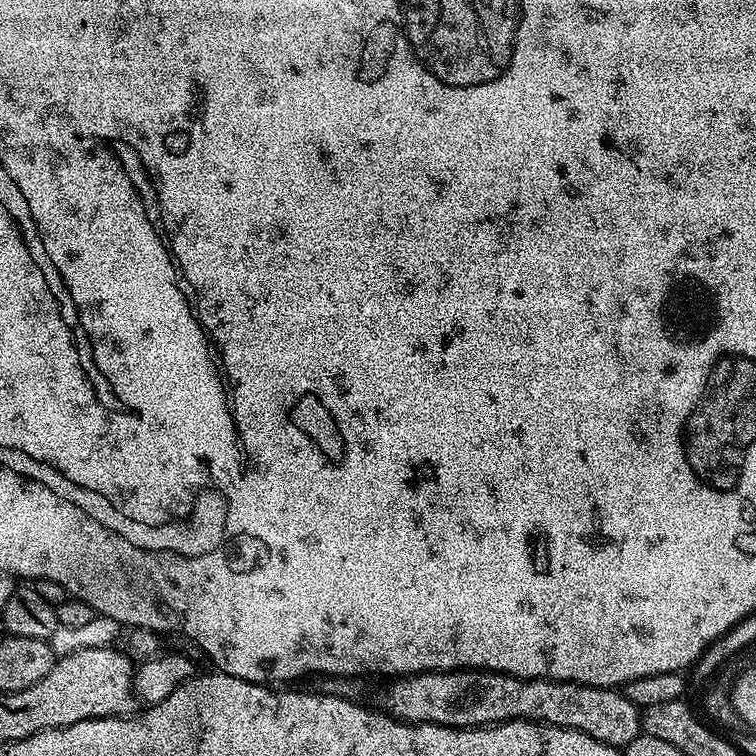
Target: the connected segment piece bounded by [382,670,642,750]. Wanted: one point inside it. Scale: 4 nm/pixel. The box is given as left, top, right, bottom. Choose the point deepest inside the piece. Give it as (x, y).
(468, 698)

